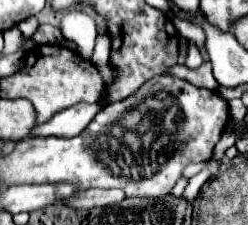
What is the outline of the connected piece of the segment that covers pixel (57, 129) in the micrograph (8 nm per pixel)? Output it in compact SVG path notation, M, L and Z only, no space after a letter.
M76 104L72 108L66 108L66 110L58 112L56 116L52 116L48 122L38 124L32 130L32 136L40 136L40 138L46 138L46 136L64 136L64 138L76 136L90 124L90 120L98 114L100 108L102 108L102 104Z

